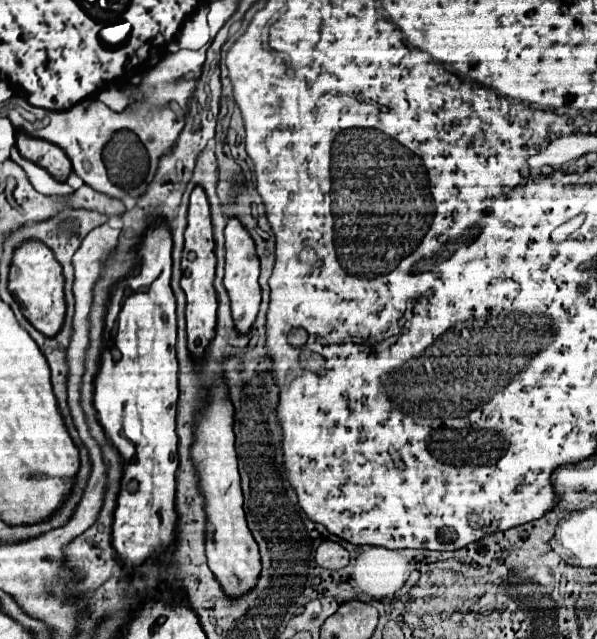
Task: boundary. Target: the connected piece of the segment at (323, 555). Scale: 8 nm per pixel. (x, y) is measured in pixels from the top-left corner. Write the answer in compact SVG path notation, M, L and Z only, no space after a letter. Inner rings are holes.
M322 542L316 550L316 562L322 568L328 566L346 566L348 564L348 550L342 548L338 542Z

